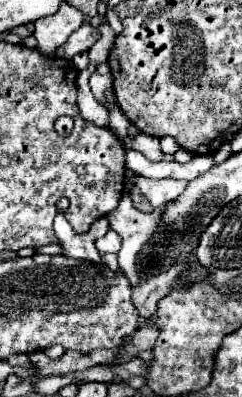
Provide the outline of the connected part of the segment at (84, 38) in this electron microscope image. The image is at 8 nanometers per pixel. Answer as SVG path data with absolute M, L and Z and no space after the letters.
M84 22L84 24L82 24L82 26L80 26L80 28L78 28L78 30L76 30L68 40L66 40L66 44L58 48L56 56L58 56L58 58L72 60L72 56L74 56L74 54L90 50L98 38L100 38L98 28L94 28L92 24Z

